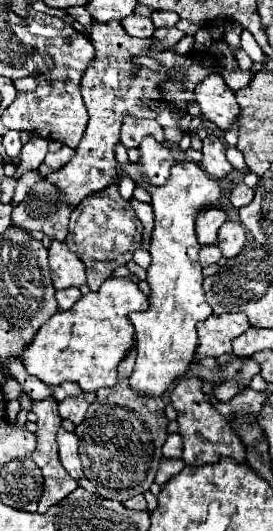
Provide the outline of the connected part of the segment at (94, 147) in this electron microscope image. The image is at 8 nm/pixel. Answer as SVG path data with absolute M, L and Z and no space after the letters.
M111 20L107 24L93 22L93 28L85 30L83 34L91 40L91 44L95 48L95 58L87 66L87 70L81 78L81 96L89 110L89 124L87 124L81 144L75 150L75 156L63 168L59 168L47 176L47 182L55 184L69 198L71 206L77 206L85 196L101 192L107 186L117 182L119 174L115 168L115 146L119 142L119 128L121 128L125 114L135 116L135 118L157 120L157 124L165 132L165 142L169 146L175 146L183 138L179 120L187 114L187 108L193 102L193 88L203 78L217 72L223 76L225 84L233 92L245 88L253 78L251 70L243 72L239 66L235 66L233 70L225 70L221 66L221 62L217 62L209 52L191 52L191 56L189 54L183 56L183 54L177 54L175 46L161 50L155 56L155 60L159 60L167 72L179 70L183 74L183 78L181 80L171 78L171 76L165 78L159 74L159 70L151 70L151 68L145 68L145 66L133 62L133 58L137 58L137 56L149 56L153 38L149 38L149 40L133 38L123 30L121 22L117 22L117 20Z

